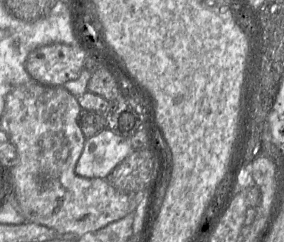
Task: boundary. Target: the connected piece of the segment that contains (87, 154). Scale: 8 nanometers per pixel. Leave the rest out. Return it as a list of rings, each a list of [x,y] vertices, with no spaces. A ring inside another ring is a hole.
[[[105,128],[86,139],[75,173],[84,178],[107,180],[113,169],[133,150],[130,138],[120,136]]]

